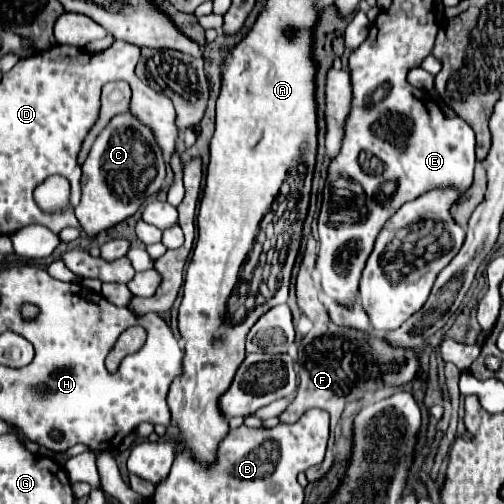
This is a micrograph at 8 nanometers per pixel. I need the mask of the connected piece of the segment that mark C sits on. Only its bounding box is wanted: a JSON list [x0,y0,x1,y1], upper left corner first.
[74,114,166,236]

